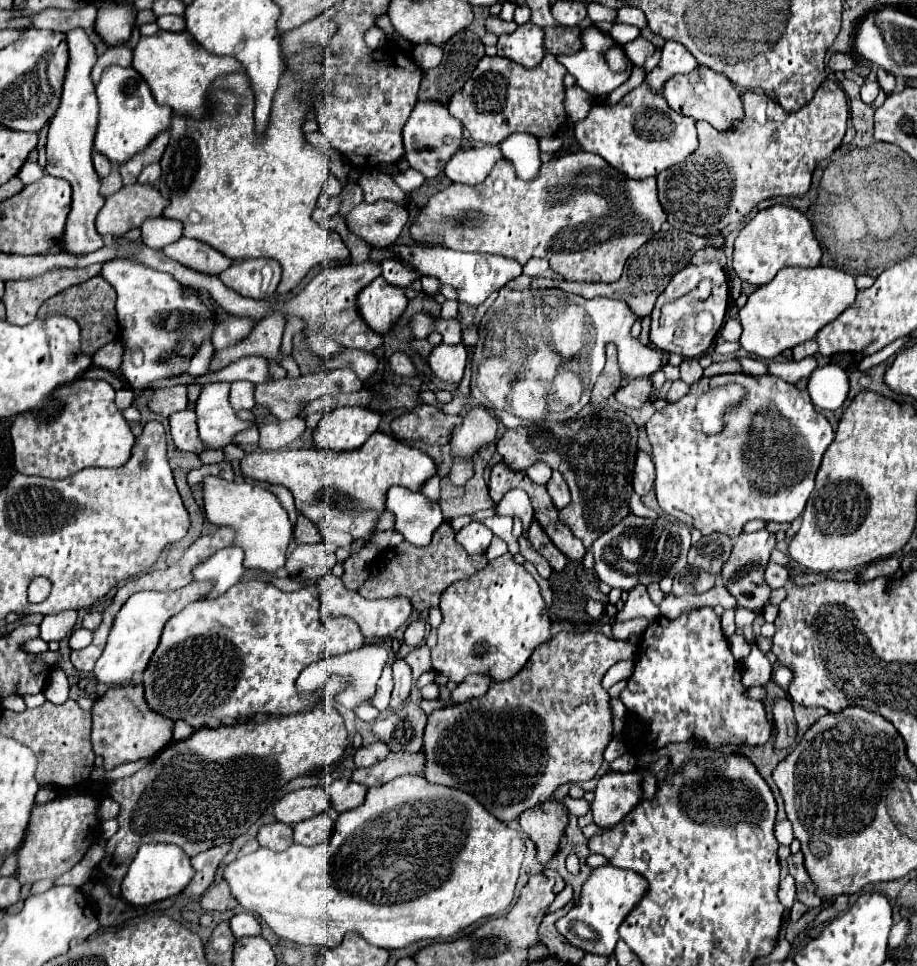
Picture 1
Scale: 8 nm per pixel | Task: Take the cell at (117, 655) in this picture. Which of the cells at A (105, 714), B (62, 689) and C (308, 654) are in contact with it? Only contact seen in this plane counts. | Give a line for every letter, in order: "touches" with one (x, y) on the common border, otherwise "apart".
A: touches (119, 685)
B: apart
C: touches (163, 628)

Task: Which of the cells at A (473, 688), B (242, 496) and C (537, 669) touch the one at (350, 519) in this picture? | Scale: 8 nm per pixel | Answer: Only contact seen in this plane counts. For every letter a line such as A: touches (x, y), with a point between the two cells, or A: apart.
A: apart
B: touches (256, 482)
C: apart

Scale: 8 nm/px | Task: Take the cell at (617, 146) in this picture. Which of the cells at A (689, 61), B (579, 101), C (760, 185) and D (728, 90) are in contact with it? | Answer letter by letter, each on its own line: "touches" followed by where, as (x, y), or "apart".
A: touches (650, 89)
B: touches (587, 114)
C: touches (676, 163)
D: touches (675, 110)

